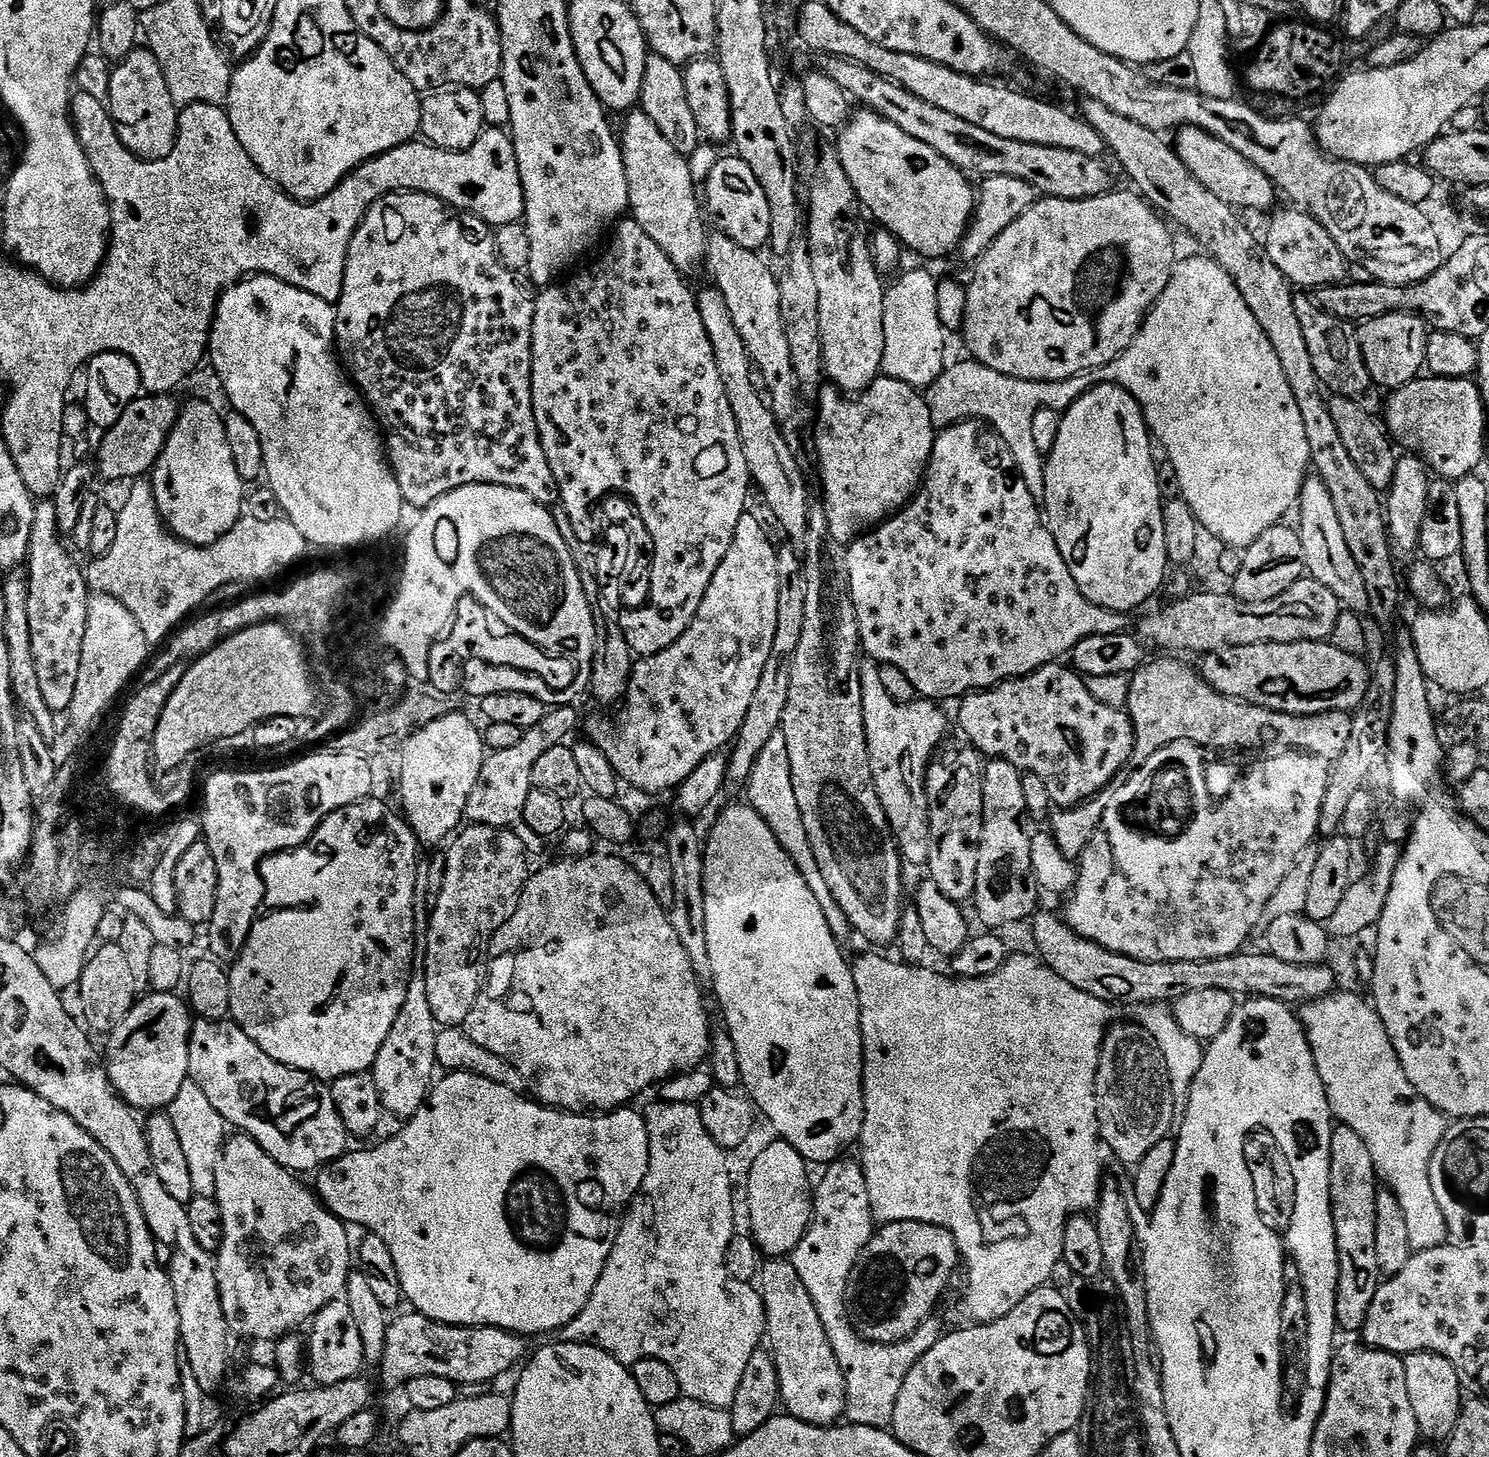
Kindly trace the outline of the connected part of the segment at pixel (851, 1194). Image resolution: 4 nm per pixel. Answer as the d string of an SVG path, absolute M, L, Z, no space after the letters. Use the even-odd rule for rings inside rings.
M847 1159L833 1160L823 1169L824 1177L815 1181L812 1223L790 1259L794 1270L798 1270L798 1278L810 1290L810 1298L814 1298L814 1310L822 1318L826 1338L830 1338L838 1366L842 1366L842 1378L846 1378L847 1423L887 1429L894 1418L894 1405L906 1374L910 1374L926 1350L939 1342L942 1329L936 1318L929 1318L901 1344L875 1344L857 1334L848 1306L848 1283L862 1250L872 1241L874 1217L864 1168L859 1159Z

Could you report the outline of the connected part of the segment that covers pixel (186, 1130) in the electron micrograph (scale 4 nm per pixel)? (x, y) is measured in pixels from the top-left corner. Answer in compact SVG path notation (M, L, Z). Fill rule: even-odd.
M190 1078L182 1084L178 1097L169 1104L166 1114L174 1124L174 1130L181 1139L182 1150L185 1151L186 1162L189 1163L190 1180L193 1183L195 1196L215 1199L217 1190L217 1162L223 1152L224 1142L228 1136L228 1124L218 1114L218 1110L210 1103L210 1098L202 1088Z

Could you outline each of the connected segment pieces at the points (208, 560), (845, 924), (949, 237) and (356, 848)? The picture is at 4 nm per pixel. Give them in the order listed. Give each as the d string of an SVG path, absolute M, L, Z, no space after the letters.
M137 479L129 488L132 489L116 516L112 545L92 565L87 565L86 575L93 593L118 598L138 618L149 645L167 641L173 629L219 588L243 580L264 580L298 563L304 551L309 551L308 541L287 518L258 522L249 514L242 520L244 544L188 544L174 535L160 517L156 495L147 479Z
M778 731L772 735L770 742L762 746L762 754L758 754L756 765L746 785L747 799L756 812L774 830L778 842L792 855L802 878L810 890L814 890L814 898L818 898L818 906L822 906L822 914L826 914L826 922L830 922L830 930L837 938L844 938L850 932L850 922L846 914L838 906L830 886L822 870L818 867L818 858L814 858L814 846L810 846L810 834L806 834L806 822L802 822L802 810L798 810L798 798L794 794L794 778L790 774L790 754L786 750L786 734Z
M857 109L839 135L836 149L843 169L854 186L857 201L868 208L885 231L891 232L905 249L910 248L926 258L942 258L961 247L977 201L975 187L972 188L971 179L965 173L936 150L869 109Z
M376 799L359 800L356 804L330 814L301 848L277 852L275 856L268 856L264 860L260 866L260 873L264 879L263 911L253 920L246 946L228 973L229 1010L236 1025L255 1044L262 1046L262 1050L266 1050L266 1054L270 1054L274 1062L282 1062L287 1068L302 1070L325 1082L333 1082L344 1075L358 1074L371 1069L373 1062L378 1058L378 1050L382 1050L382 1042L386 1042L386 1034L390 1034L402 1010L402 1004L406 1002L406 994L414 971L412 963L415 960L417 963L418 960L416 860L412 857L412 847L417 847L418 841L403 815L397 809L395 812L390 805Z

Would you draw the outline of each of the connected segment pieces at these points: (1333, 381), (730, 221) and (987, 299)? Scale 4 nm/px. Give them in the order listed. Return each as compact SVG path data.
M1308 294L1297 295L1294 310L1298 313L1298 323L1302 326L1302 334L1310 350L1310 362L1314 362L1314 370L1321 385L1328 390L1333 388L1331 391L1335 395L1358 402L1358 406L1362 406L1367 412L1379 413L1382 408L1382 396L1380 400L1380 392L1374 390L1371 372L1363 360L1363 346L1360 344L1357 325L1353 321L1330 314Z
M735 154L720 158L711 171L709 180L702 186L702 204L706 216L717 229L725 232L739 246L762 249L770 241L770 202L766 202L766 190L762 190L754 170Z
M1113 190L1104 196L1085 200L1063 200L1053 196L1040 198L1016 222L1002 230L997 240L975 261L976 273L973 274L972 281L967 281L966 284L968 297L962 336L972 351L971 359L975 363L985 364L990 370L998 370L998 374L1006 374L1019 380L1065 380L1071 376L1091 373L1091 368L1105 368L1111 360L1116 360L1131 346L1132 339L1139 334L1148 313L1155 308L1156 299L1166 290L1177 266L1178 255L1176 256L1176 244L1172 241L1172 232L1168 229L1169 221L1143 196L1132 190L1127 191Z

